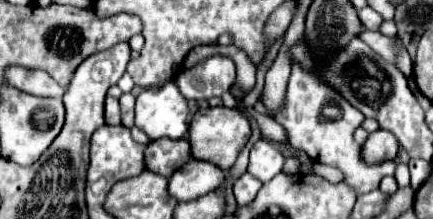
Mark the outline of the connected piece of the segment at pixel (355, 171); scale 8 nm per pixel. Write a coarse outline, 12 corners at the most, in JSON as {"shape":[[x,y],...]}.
{"shape":[[293,64],[275,120],[287,142],[335,166],[357,196],[395,162],[367,166],[353,132],[365,116]]}

